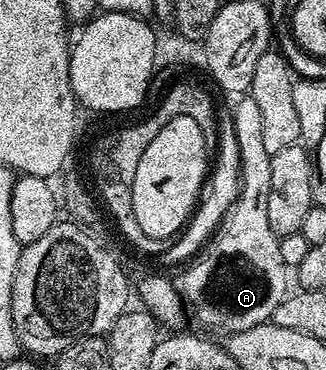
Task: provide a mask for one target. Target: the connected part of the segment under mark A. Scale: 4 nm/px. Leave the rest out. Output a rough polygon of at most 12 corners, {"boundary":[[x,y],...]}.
{"boundary":[[233,104],[240,190],[181,295],[222,334],[289,295],[261,109]]}

